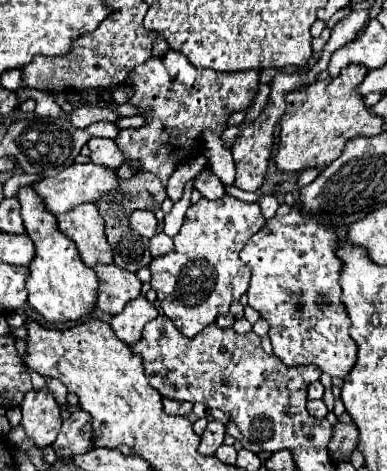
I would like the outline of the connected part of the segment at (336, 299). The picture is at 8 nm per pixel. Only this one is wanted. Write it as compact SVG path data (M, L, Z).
M282 204L274 218L266 220L260 232L256 232L248 244L242 248L240 258L252 270L252 282L246 292L248 304L260 312L260 316L270 324L270 340L274 346L274 354L286 366L300 364L316 364L322 372L332 378L346 378L346 374L356 364L356 344L350 338L350 320L340 302L342 290L338 284L342 262L336 258L338 236L332 228L322 226L316 218L304 216L300 208Z

